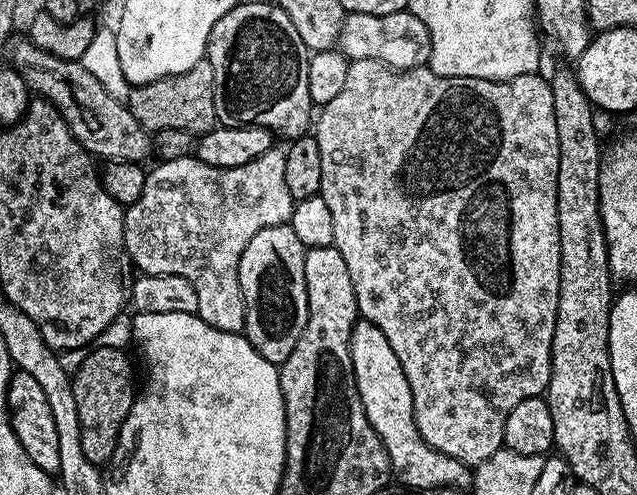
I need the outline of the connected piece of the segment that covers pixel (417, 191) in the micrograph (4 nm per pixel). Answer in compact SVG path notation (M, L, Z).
M358 59L349 61L346 71L346 84L342 92L330 103L326 103L314 121L314 136L318 143L318 152L322 154L322 183L319 196L326 199L326 207L330 207L330 215L334 219L334 239L332 244L342 251L342 260L350 271L350 283L354 283L356 308L359 316L365 321L374 323L386 335L390 347L394 347L394 355L398 355L398 363L402 363L402 371L406 375L406 383L410 383L410 395L414 399L414 419L422 439L430 447L442 451L442 455L450 455L464 465L475 467L481 465L490 455L501 449L504 443L504 428L506 415L522 399L539 397L547 390L548 380L552 374L552 340L554 325L558 315L558 295L560 294L560 240L558 239L558 123L554 123L554 95L547 76L540 77L539 72L527 73L511 77L508 81L491 81L477 77L443 77L430 67L418 69L401 69L393 71L389 65L384 65L378 59Z

